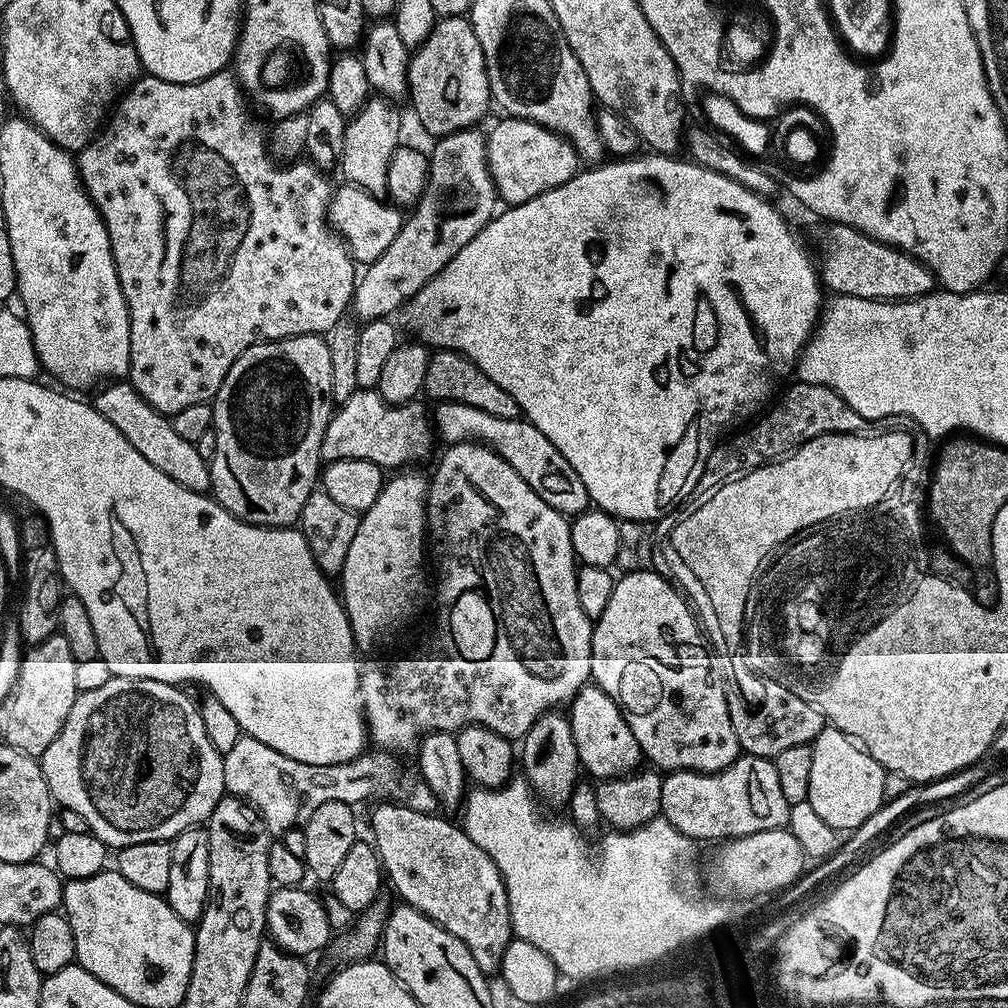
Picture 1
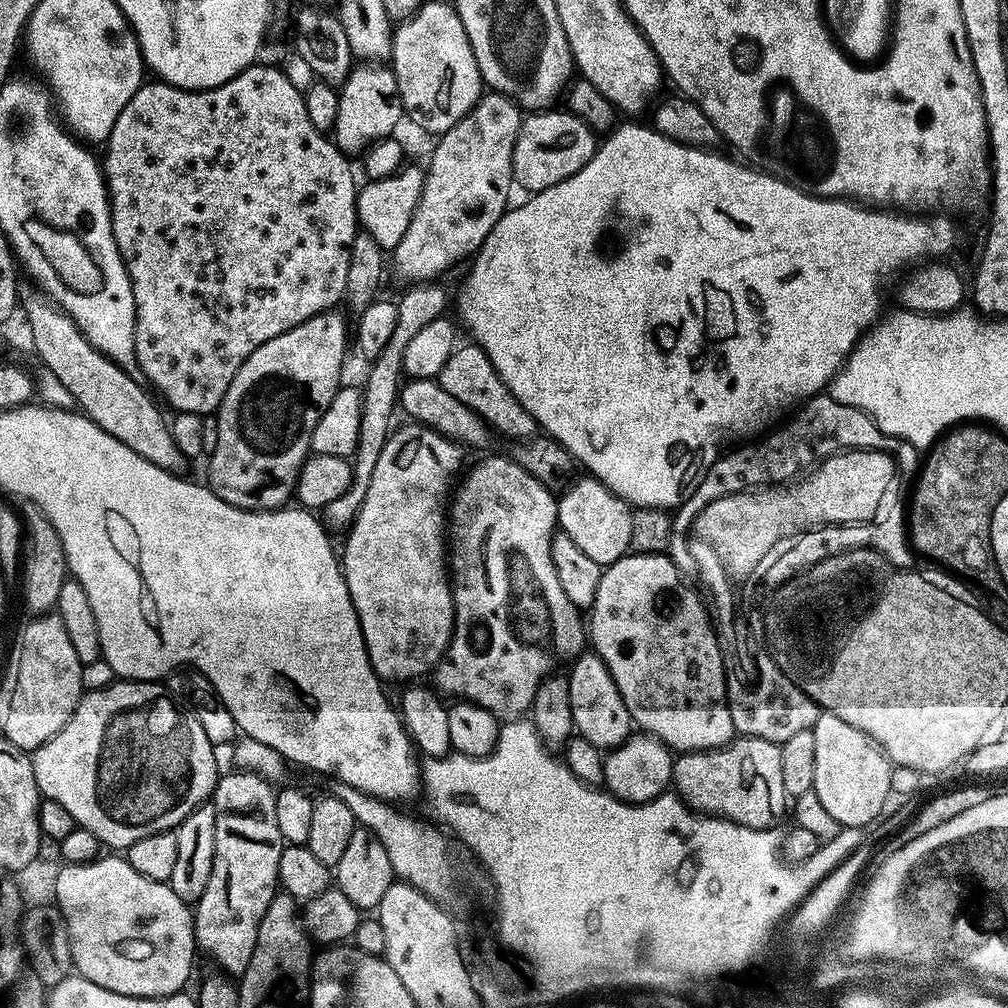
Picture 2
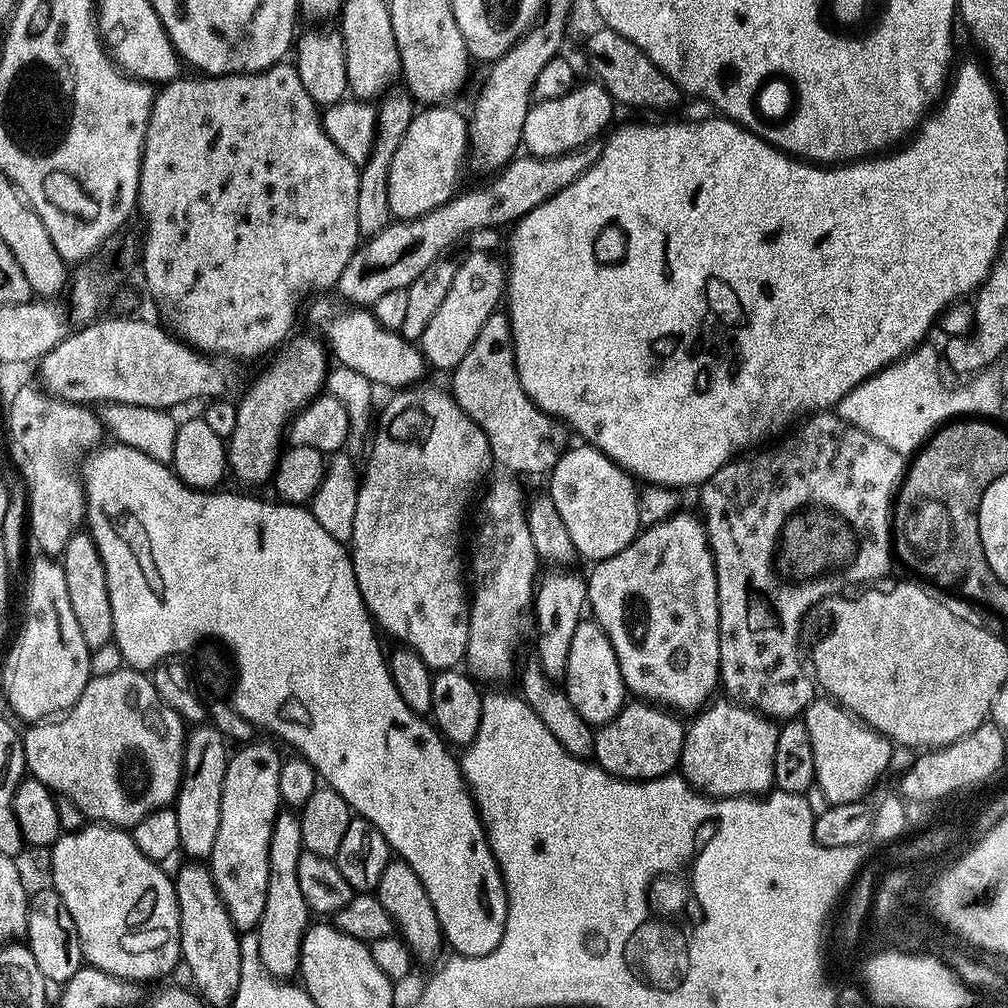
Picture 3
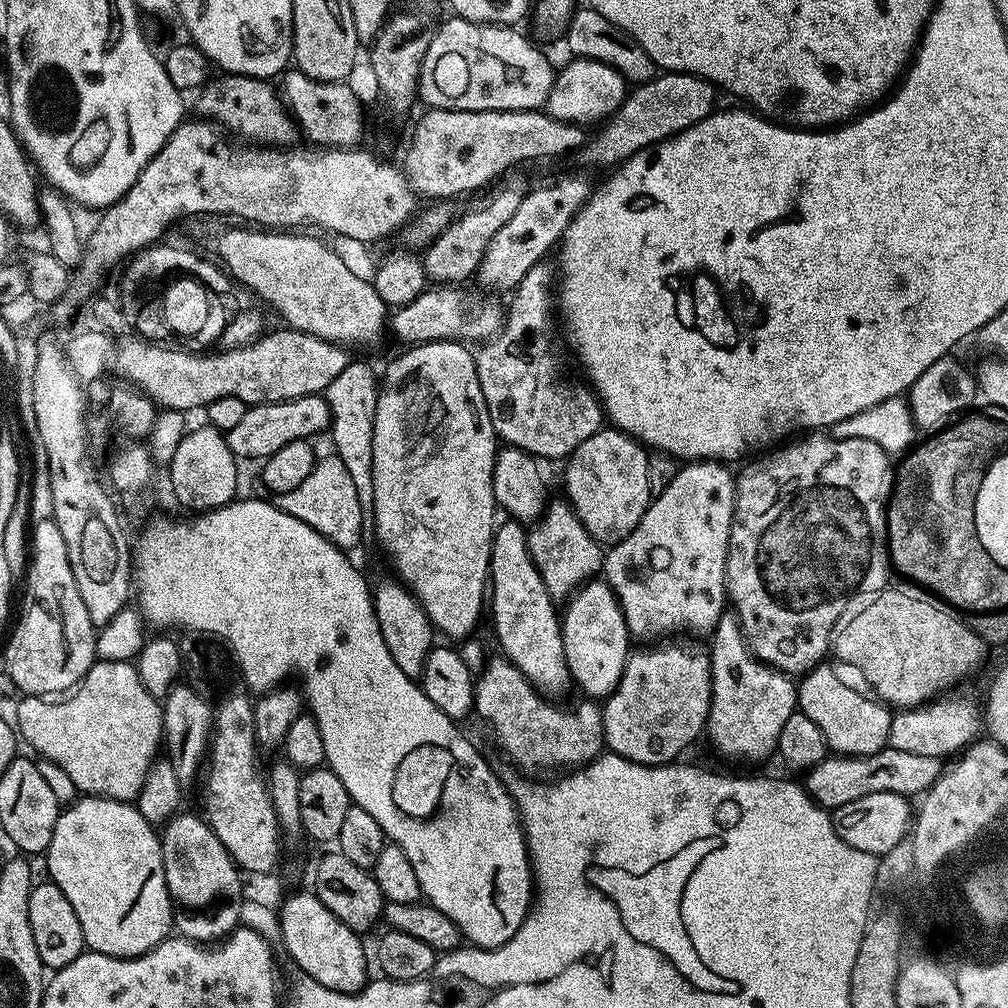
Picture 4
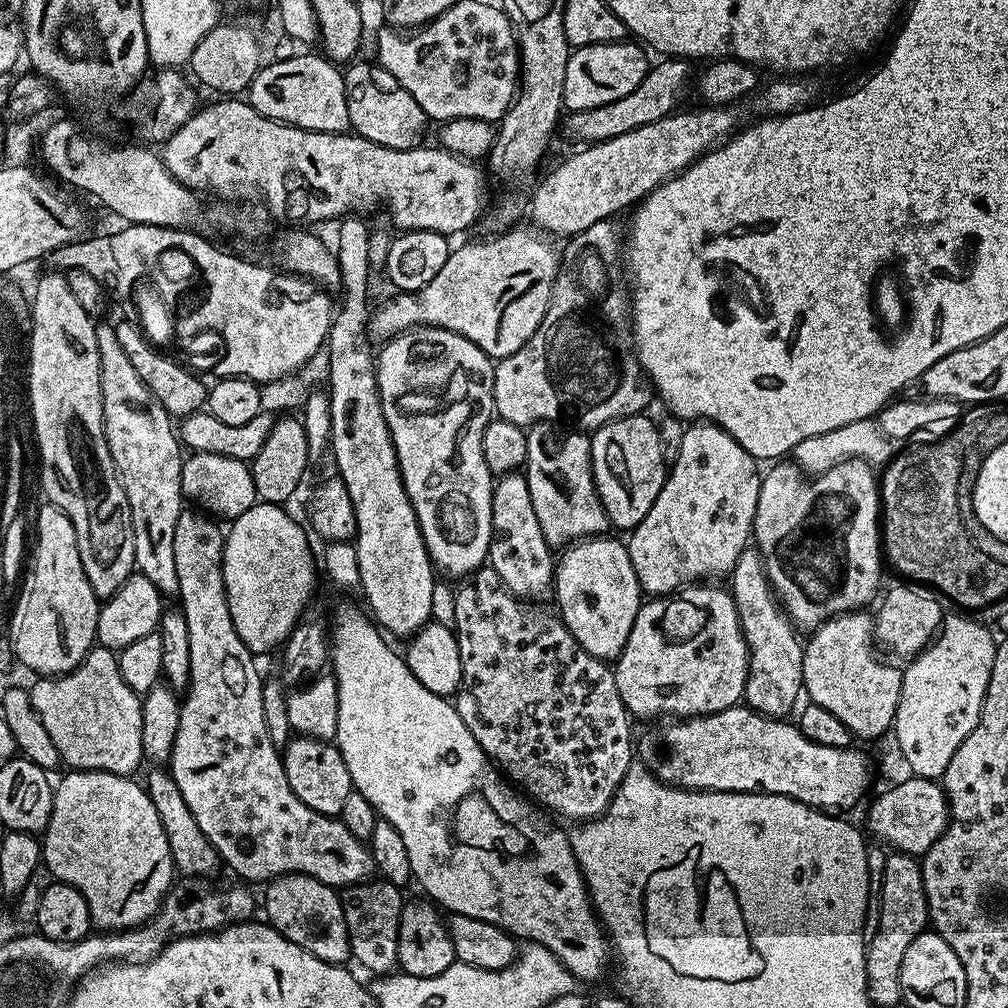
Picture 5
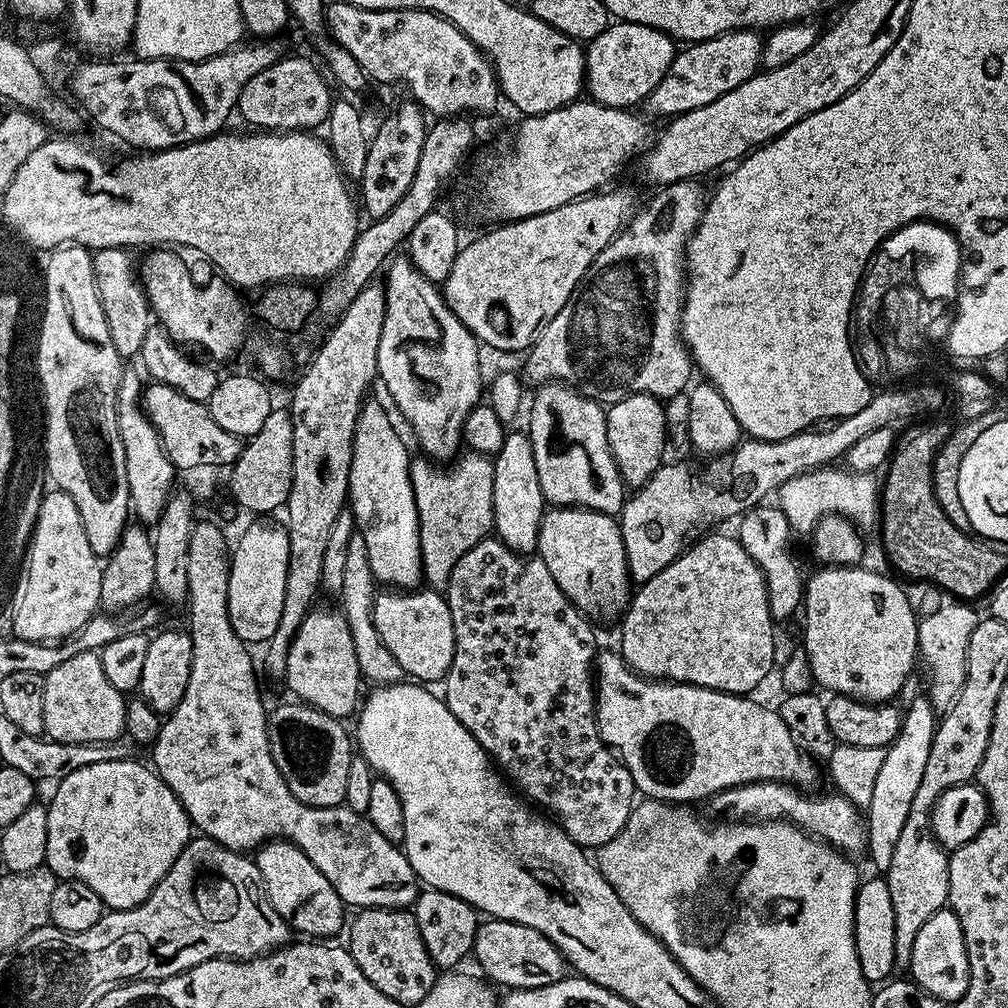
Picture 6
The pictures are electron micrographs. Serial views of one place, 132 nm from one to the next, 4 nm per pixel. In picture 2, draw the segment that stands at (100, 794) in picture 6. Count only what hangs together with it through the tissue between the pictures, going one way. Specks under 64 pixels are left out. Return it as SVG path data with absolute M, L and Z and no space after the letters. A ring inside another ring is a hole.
M100 854L82 864L65 863L56 874L54 903L66 918L72 967L114 994L141 996L143 1000L177 995L192 972L192 959L198 956L193 909L189 901L174 894L171 883L138 874L123 855L108 855L112 856Z

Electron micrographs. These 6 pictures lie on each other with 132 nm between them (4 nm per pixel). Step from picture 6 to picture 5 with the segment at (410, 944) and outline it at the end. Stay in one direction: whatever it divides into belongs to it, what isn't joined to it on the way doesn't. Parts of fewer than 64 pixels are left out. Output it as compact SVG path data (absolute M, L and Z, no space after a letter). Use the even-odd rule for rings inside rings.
M372 882L353 884L342 892L351 959L357 960L366 971L376 972L372 974L388 974L397 967L399 920L406 896L400 893L403 891L397 885L368 883Z

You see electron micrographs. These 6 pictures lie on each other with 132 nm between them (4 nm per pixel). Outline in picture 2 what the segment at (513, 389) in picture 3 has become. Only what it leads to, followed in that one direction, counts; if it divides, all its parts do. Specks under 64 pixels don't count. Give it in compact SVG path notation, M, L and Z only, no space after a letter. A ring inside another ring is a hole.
M461 343L450 354L446 366L442 366L438 382L454 398L458 398L467 408L479 414L491 427L497 428L500 432L505 432L508 436L524 436L528 438L533 435L532 431L537 431L538 425L532 419L529 412L512 397L512 391L502 382L500 375L494 370L494 366L488 361L488 356L475 343Z

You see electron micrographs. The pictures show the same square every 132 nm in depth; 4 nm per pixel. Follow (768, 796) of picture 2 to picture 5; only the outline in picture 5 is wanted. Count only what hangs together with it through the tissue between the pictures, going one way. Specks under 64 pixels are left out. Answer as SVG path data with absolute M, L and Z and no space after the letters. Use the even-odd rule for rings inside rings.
M755 547L744 549L730 574L731 580L730 591L748 647L748 677L743 703L763 716L787 717L787 712L797 707L796 699L804 692L804 644L796 637L798 634L792 621L772 591L772 584L764 572L764 559Z

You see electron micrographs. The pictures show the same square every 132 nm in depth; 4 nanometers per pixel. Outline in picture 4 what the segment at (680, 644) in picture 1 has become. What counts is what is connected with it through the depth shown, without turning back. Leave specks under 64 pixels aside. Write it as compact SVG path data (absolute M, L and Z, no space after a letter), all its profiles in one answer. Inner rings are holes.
M694 460L677 467L674 482L670 482L670 486L666 486L666 490L655 493L654 499L642 514L638 526L634 526L634 530L625 540L621 540L619 544L611 545L607 549L602 576L618 598L620 609L626 618L629 637L636 639L637 636L638 639L644 640L640 642L656 642L661 638L675 637L672 636L675 632L693 632L694 635L700 636L703 632L711 634L716 631L716 623L720 621L721 616L725 615L726 601L728 600L726 562L728 561L728 543L736 505L736 476L728 468L731 467L727 463L715 460Z

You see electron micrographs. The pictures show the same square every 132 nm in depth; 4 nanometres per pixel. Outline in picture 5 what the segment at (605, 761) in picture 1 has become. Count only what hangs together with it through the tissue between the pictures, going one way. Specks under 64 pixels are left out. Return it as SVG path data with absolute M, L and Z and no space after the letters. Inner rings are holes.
M611 535L593 536L586 540L577 540L569 544L559 553L554 564L554 597L558 615L570 630L572 637L594 658L605 662L615 661L626 646L626 638L630 638L630 630L634 626L634 618L638 618L638 610L642 603L642 593L638 574L634 574L634 566L630 562L628 545L623 539L611 540Z

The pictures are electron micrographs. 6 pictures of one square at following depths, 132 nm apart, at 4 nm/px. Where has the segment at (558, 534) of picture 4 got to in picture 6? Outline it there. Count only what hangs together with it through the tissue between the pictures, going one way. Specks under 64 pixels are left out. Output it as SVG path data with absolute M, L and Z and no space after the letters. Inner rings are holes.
M549 382L539 385L535 391L536 397L528 412L526 431L534 446L534 463L538 466L538 482L542 482L545 501L552 506L589 508L607 516L619 517L626 499L626 485L610 450L605 409L589 396L583 396L575 388L569 388L567 384Z

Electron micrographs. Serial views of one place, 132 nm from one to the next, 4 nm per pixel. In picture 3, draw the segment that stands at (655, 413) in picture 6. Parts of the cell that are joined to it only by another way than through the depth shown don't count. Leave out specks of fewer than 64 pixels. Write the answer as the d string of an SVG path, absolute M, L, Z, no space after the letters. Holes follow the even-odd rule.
M587 442L577 445L577 448L569 447L565 450L558 463L553 466L547 477L549 480L546 494L554 502L562 523L566 525L566 531L574 541L577 557L584 559L585 556L591 562L599 562L618 554L641 531L642 525L638 518L638 484L626 469L618 467L609 456L602 454L602 450L593 448Z

